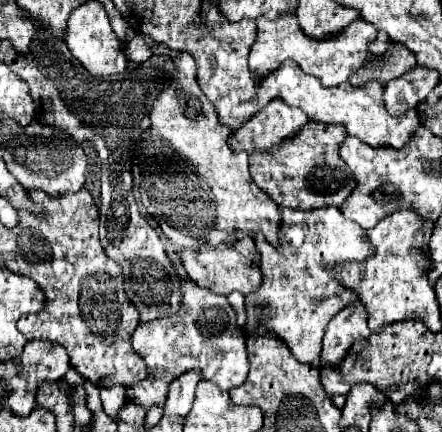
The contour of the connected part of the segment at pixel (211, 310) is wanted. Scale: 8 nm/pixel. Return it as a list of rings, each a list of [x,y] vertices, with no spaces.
[[[182,280],[180,290],[184,292],[184,302],[176,316],[154,320],[152,324],[138,324],[132,336],[132,348],[146,362],[148,378],[144,378],[140,384],[128,386],[126,396],[146,410],[154,406],[164,408],[168,386],[184,372],[198,370],[202,380],[216,384],[220,390],[240,386],[248,376],[244,334],[236,324],[236,312],[228,304],[226,296],[216,296],[192,280]]]

